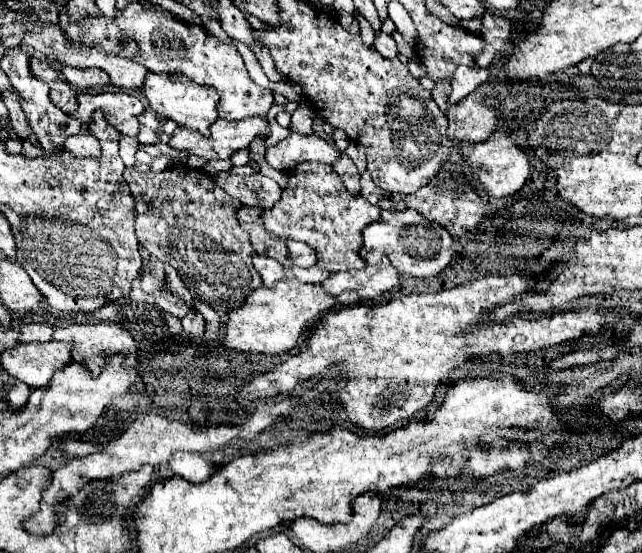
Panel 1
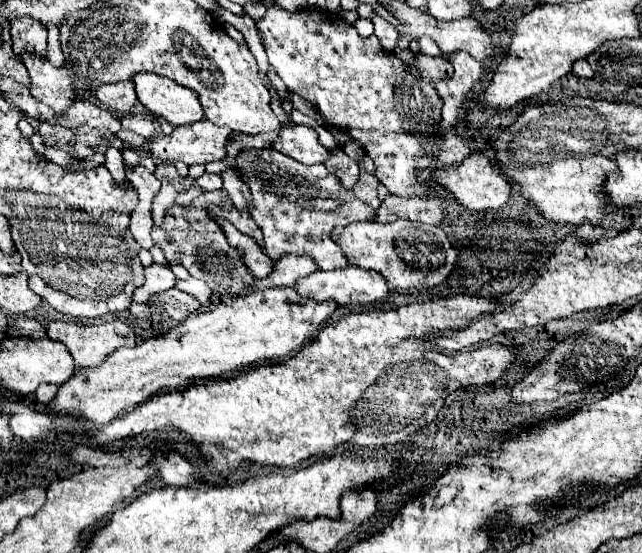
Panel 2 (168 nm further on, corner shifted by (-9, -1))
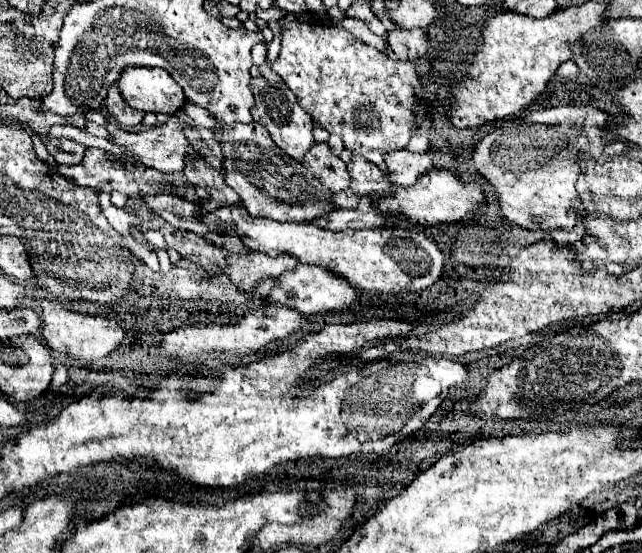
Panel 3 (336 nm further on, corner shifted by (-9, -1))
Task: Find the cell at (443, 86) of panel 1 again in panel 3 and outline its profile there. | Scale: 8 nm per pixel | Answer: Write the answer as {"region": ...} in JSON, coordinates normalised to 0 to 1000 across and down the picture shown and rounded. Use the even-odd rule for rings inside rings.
{"region":[[[618,52],[603,60],[603,78],[606,85],[597,92],[609,107],[618,110],[634,110],[634,114],[650,114],[659,103],[668,99],[668,71],[659,52]]]}

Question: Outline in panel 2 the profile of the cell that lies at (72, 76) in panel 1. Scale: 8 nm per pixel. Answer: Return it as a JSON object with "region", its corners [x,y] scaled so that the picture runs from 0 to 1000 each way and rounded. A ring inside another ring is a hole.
{"region":[[[185,146],[185,150],[173,150],[164,157],[154,157],[154,165],[145,168],[167,197],[182,201],[182,204],[204,204],[213,175],[207,165],[207,150],[204,146]]]}

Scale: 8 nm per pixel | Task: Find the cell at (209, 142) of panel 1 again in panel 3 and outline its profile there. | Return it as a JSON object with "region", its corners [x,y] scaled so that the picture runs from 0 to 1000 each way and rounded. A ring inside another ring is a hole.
{"region":[[[273,208],[263,212],[260,222],[245,226],[238,233],[229,237],[217,237],[217,241],[204,241],[204,237],[192,237],[182,230],[182,222],[176,215],[170,215],[167,222],[167,237],[170,237],[170,255],[188,262],[201,280],[213,284],[226,302],[245,306],[251,313],[269,313],[269,309],[285,309],[291,291],[304,291],[313,288],[313,280],[304,273],[304,266],[294,259],[294,251],[288,248],[288,222],[282,215],[276,215]]]}

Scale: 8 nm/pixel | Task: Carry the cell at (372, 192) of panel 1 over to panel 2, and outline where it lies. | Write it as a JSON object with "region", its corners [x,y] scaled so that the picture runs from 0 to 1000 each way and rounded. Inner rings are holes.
{"region":[[[562,316],[559,327],[553,331],[550,349],[556,353],[559,363],[565,363],[565,367],[572,367],[575,374],[587,378],[587,374],[593,371],[593,363],[590,363],[590,356],[587,356],[587,335],[590,335],[590,327],[587,327],[581,316]]]}

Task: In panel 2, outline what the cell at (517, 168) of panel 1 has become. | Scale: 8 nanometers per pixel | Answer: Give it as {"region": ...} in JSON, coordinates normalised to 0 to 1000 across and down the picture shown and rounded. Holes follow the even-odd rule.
{"region":[[[749,277],[731,280],[715,298],[678,306],[671,313],[671,331],[696,342],[727,382],[752,382],[752,378],[783,374],[793,363],[793,349],[796,349],[796,335],[790,327],[783,327],[783,316],[771,313],[771,302]]]}

